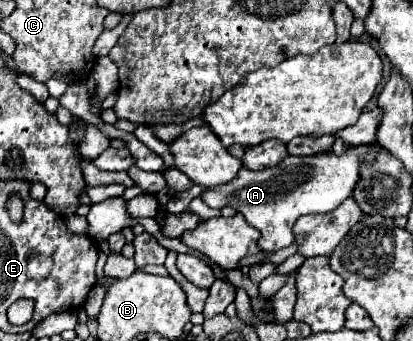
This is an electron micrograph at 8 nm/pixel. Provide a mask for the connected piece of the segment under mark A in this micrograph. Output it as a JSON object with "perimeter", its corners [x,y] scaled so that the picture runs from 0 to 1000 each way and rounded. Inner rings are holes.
{"perimeter":[[[901,419],[901,425],[862,425],[862,431],[843,425],[833,431],[828,455],[809,455],[804,443],[765,449],[751,460],[697,455],[668,490],[649,490],[634,501],[581,496],[571,525],[542,543],[508,548],[489,572],[489,584],[518,613],[562,601],[571,619],[581,619],[596,636],[596,648],[634,683],[625,718],[634,718],[644,742],[659,742],[712,713],[707,666],[726,630],[799,625],[833,584],[852,578],[862,537],[872,531],[877,478],[906,478],[920,443],[925,425]]]}

